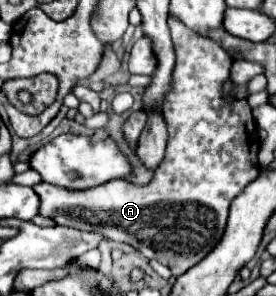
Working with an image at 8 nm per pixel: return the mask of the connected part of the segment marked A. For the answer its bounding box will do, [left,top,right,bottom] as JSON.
[35,16,259,276]

